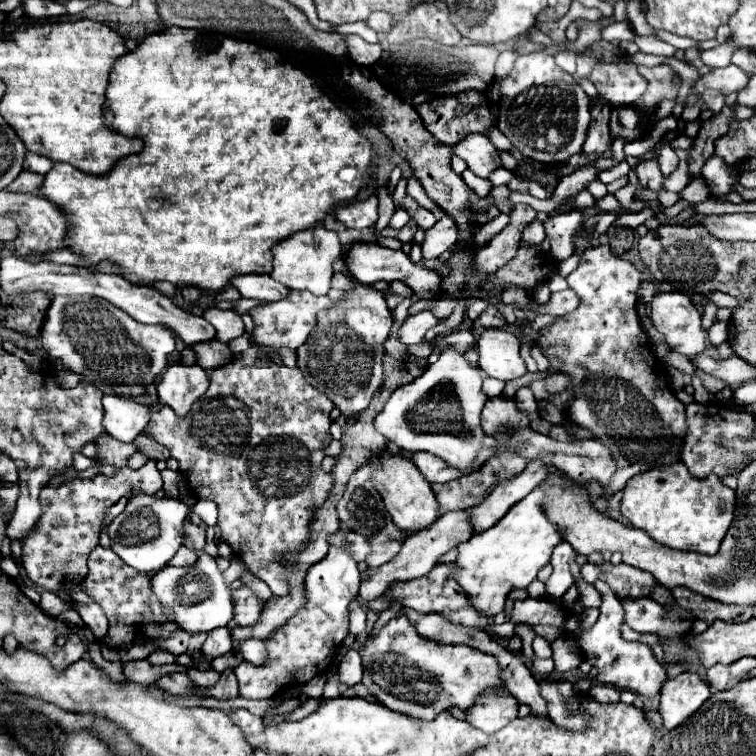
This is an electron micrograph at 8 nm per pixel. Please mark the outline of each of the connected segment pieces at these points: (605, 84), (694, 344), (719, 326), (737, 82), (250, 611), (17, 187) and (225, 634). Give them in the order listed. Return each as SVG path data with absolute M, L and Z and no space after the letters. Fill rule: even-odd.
M627 59L613 63L599 61L589 79L595 83L599 97L611 101L613 107L633 105L647 87L647 81L637 73L637 65Z
M679 291L655 295L651 301L651 317L655 329L665 335L673 351L687 359L695 359L705 351L707 331L701 327L701 315L689 295Z
M725 321L713 323L711 329L709 329L709 341L711 341L711 345L717 347L717 345L721 345L725 339L727 339L727 323L725 323Z
M729 65L725 69L713 69L711 73L707 73L705 77L701 77L697 81L697 85L693 87L697 93L703 93L705 89L717 89L723 93L737 93L741 91L749 81L749 75L739 69L737 65Z
M239 587L231 593L235 601L235 617L231 623L235 625L253 625L263 609L263 601L249 589L249 587Z
M23 171L19 173L19 177L7 187L7 191L13 193L37 193L39 187L43 183L43 175L39 173L31 173L31 171Z
M223 627L223 629L213 629L205 643L203 643L203 653L209 657L219 657L225 655L233 649L233 641L231 641L231 629Z

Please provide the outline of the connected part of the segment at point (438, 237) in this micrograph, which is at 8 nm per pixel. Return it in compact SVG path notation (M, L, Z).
M443 215L427 233L421 243L421 255L423 259L435 259L443 251L447 251L455 241L459 239L459 227L449 215Z

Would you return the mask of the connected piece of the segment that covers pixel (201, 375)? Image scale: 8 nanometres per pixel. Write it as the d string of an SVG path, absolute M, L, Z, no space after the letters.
M169 365L157 385L159 403L169 405L179 417L187 415L191 405L207 391L209 375L203 367L195 365Z

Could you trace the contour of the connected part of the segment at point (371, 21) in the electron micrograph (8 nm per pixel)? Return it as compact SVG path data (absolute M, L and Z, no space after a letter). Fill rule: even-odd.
M371 13L371 17L367 17L367 25L371 29L375 29L377 33L387 33L393 25L395 17L389 13Z

